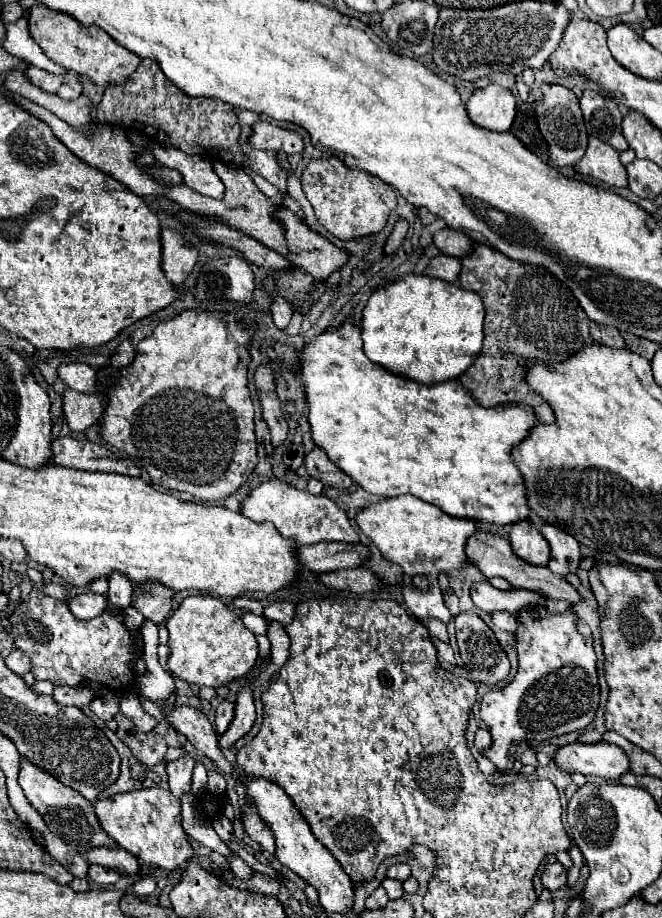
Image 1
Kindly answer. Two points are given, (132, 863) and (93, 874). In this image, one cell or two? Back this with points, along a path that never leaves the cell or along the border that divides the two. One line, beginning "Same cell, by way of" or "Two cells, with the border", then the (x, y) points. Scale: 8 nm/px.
Two cells, with the border (90, 864), (99, 864), (100, 866), (104, 866), (104, 868), (109, 868), (114, 872), (119, 872), (121, 875)

